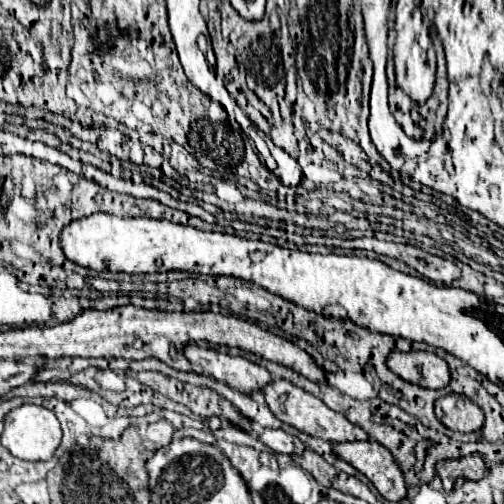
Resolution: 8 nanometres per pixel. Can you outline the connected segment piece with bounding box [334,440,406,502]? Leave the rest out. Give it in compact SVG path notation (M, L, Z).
M376 440L366 442L340 442L334 444L334 452L352 464L358 472L376 486L376 490L388 500L398 502L406 498L406 482L394 456Z

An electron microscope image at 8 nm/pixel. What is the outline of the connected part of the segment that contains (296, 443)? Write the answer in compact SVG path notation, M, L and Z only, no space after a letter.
M266 428L264 434L260 436L260 440L270 448L274 450L276 454L302 454L306 450L306 446L292 434L286 434L284 430L270 430Z

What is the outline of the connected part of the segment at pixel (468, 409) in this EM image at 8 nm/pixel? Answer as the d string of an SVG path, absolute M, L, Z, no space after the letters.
M448 394L436 400L436 416L446 428L458 432L478 432L484 424L482 410L462 394Z

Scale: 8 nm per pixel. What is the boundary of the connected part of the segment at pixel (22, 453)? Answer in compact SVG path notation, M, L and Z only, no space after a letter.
M24 404L8 412L4 418L4 432L2 432L2 444L10 450L12 456L20 460L50 460L60 446L62 430L58 418L44 406L36 404Z

